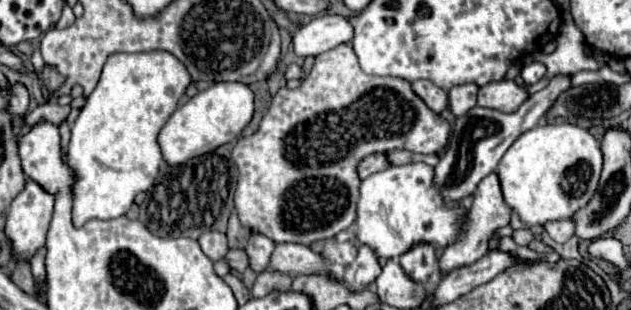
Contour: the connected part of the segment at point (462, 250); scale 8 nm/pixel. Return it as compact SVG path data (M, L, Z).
M490 173L488 177L484 177L474 193L474 203L470 207L470 221L466 221L466 237L462 237L462 241L458 241L458 245L450 245L450 249L446 249L442 253L442 257L438 259L438 269L442 275L448 275L450 271L458 269L458 267L466 267L476 263L480 257L486 255L488 251L488 241L492 237L492 233L504 225L510 223L510 213L512 209L504 203L502 197L502 189L500 189L500 181L496 173Z

